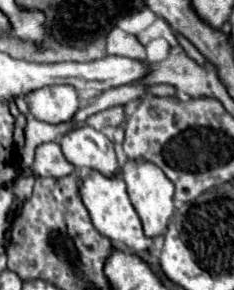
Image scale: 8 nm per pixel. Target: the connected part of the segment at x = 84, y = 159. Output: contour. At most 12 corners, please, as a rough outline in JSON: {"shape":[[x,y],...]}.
{"shape":[[92,127],[74,129],[60,145],[74,167],[118,177],[114,143]]}

